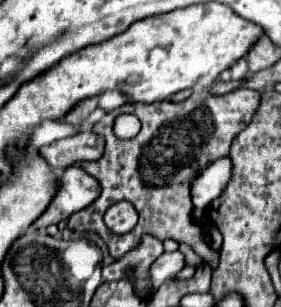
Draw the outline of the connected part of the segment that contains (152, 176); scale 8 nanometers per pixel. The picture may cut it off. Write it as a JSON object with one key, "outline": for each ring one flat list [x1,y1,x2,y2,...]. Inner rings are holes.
{"outline":[[193,90,193,94,185,102,167,102,167,100,163,100,163,102,155,102,155,104,125,104,125,106,113,110,113,112,107,112,93,126,93,132,105,136,105,140,107,140,103,158,97,160,97,162,91,162,91,164,83,164,83,162,79,164,79,166,83,166,85,172,89,172,93,178,97,178,101,182,101,196,89,208,73,214,67,220,67,226,71,230,77,230,77,232,85,232,85,230,97,232,101,236,101,240,107,244,109,254,113,258,121,258,125,252,135,248,139,238,149,232,149,234,155,234,159,240,173,238,177,242,189,244,211,268,215,268,215,262,219,262,219,252,215,252,215,250,211,250,207,246,207,242,203,240,201,226,197,226,189,216,191,210,193,210,189,186,191,186,193,178,197,178,197,174,201,170,205,170,211,162,215,162,217,158,227,156,233,136,237,136,251,122,251,116,255,114,257,106,259,106,259,92,255,92,255,90,233,90,233,92,223,94,223,96,213,96,213,94,209,94,209,90],[119,114,135,114,139,118,141,130,139,130,139,134,135,138,119,140,113,134,113,122,115,122,115,118],[121,200,127,200,127,202,131,202,135,206,135,210,139,212,139,222,125,236,115,236,103,224,103,214,111,204,121,202]]}

